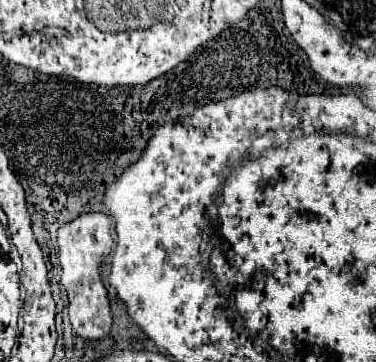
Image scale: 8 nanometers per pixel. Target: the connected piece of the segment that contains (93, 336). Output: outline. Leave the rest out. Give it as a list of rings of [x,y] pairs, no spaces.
[[[84,214],[58,230],[62,284],[68,294],[68,318],[72,332],[82,340],[102,340],[110,334],[112,312],[106,288],[100,280],[100,266],[112,248],[110,218],[104,214]]]

